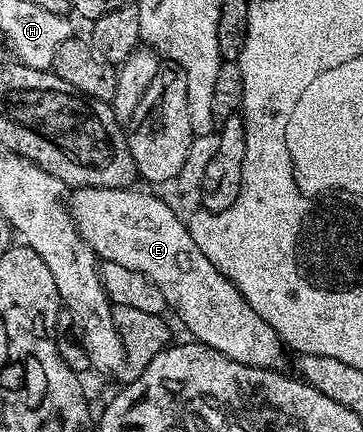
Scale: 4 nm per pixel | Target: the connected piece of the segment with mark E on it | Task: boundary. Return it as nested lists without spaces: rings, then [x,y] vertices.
[[[94,186],[76,187],[68,195],[67,205],[77,230],[87,240],[87,244],[101,262],[123,264],[123,268],[131,268],[131,272],[143,272],[163,292],[163,300],[170,311],[177,313],[177,318],[190,330],[192,337],[205,346],[215,348],[223,356],[235,360],[239,364],[247,364],[264,370],[276,370],[284,367],[286,347],[281,337],[247,304],[247,300],[239,292],[239,288],[227,275],[215,268],[203,252],[199,252],[199,244],[191,236],[188,225],[167,203],[153,194],[144,194],[138,188],[95,188]]]

